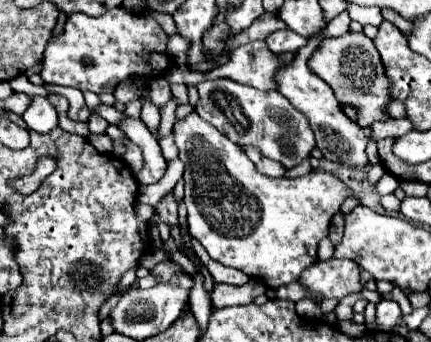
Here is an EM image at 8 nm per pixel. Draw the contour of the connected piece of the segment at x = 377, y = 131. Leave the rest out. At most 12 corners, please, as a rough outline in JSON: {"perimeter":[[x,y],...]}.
{"perimeter":[[407,118],[373,122],[367,144],[369,164],[381,164],[377,142],[413,130]]}

